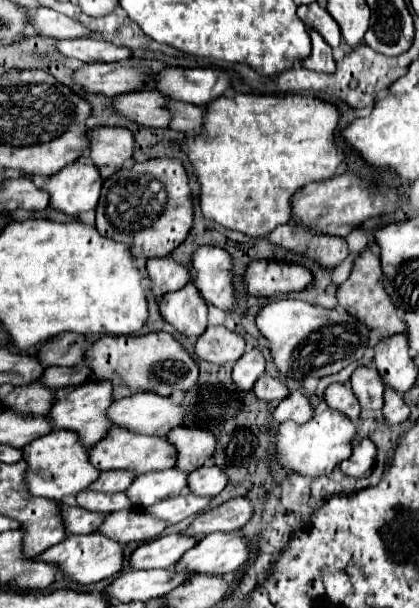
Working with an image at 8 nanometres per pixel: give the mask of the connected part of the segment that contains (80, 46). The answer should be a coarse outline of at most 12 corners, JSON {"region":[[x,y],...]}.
{"region":[[93,37],[57,41],[65,57],[83,63],[113,63],[131,57]]}

